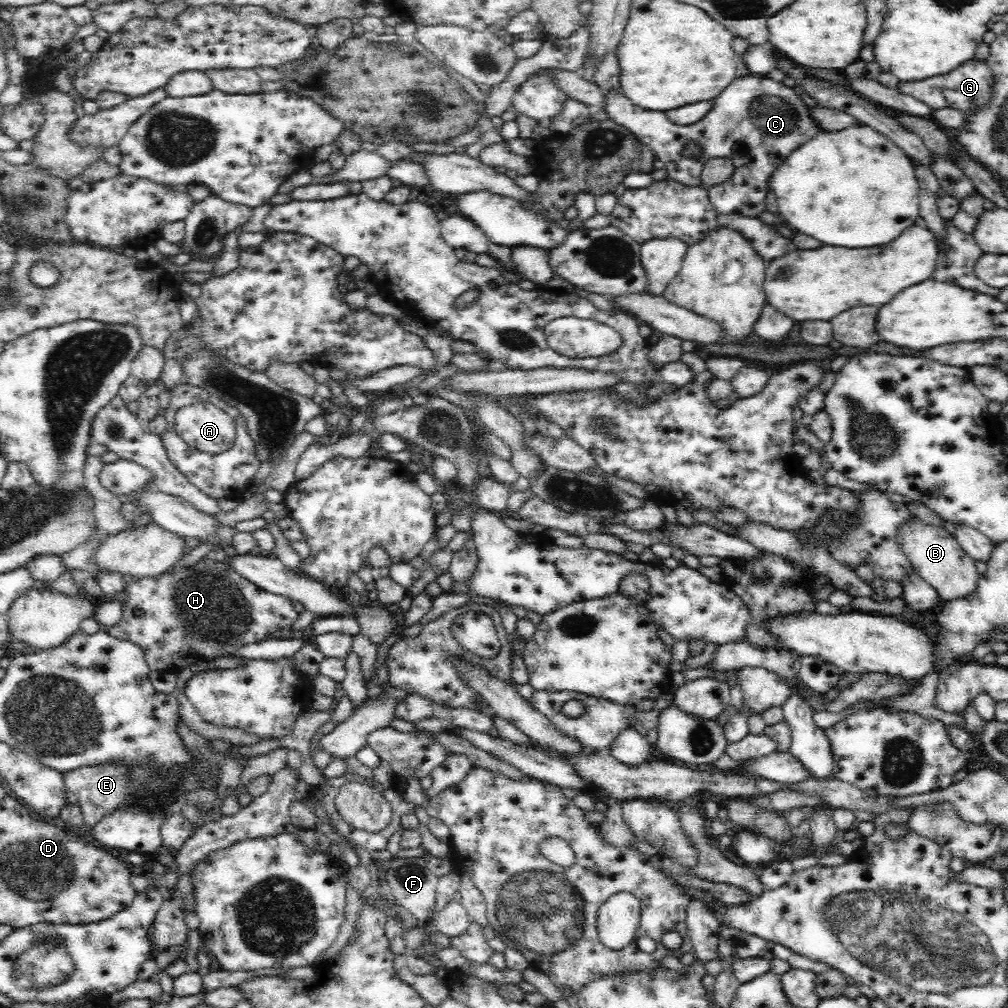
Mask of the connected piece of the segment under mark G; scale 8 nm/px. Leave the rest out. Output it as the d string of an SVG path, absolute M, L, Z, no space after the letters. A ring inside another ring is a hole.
M974 58L960 63L956 70L952 70L948 74L916 82L900 81L900 86L897 88L903 93L916 98L917 101L930 106L933 110L950 106L961 110L965 114L972 114L977 109L986 108L992 103L992 98L995 98L995 82L994 71L991 66L985 60Z

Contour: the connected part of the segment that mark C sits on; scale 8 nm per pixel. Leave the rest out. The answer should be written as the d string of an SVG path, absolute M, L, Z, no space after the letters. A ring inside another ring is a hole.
M768 76L736 77L713 99L713 105L698 122L686 126L670 122L664 112L636 106L621 88L604 89L604 95L599 113L626 126L642 144L650 146L656 159L666 164L669 179L688 187L700 187L703 166L710 158L731 160L735 170L730 180L708 188L710 203L724 214L740 213L756 218L766 211L767 187L771 186L771 176L776 168L800 146L800 142L808 142L822 131L793 87Z

